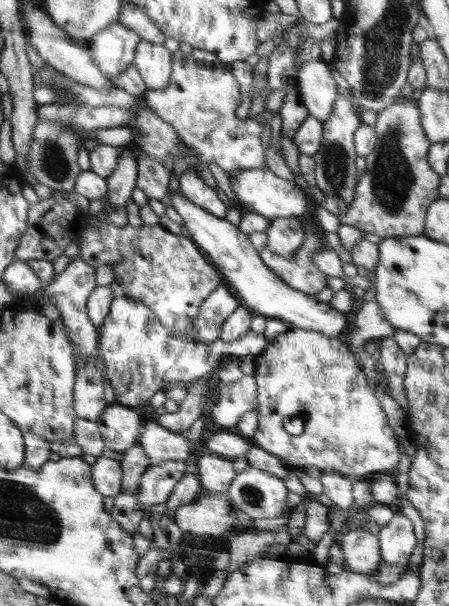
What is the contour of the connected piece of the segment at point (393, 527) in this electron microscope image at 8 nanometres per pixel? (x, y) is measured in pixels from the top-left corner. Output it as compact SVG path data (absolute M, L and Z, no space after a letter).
M395 506L394 516L378 532L381 543L381 560L401 568L401 574L409 570L408 558L416 546L414 525L410 518Z

